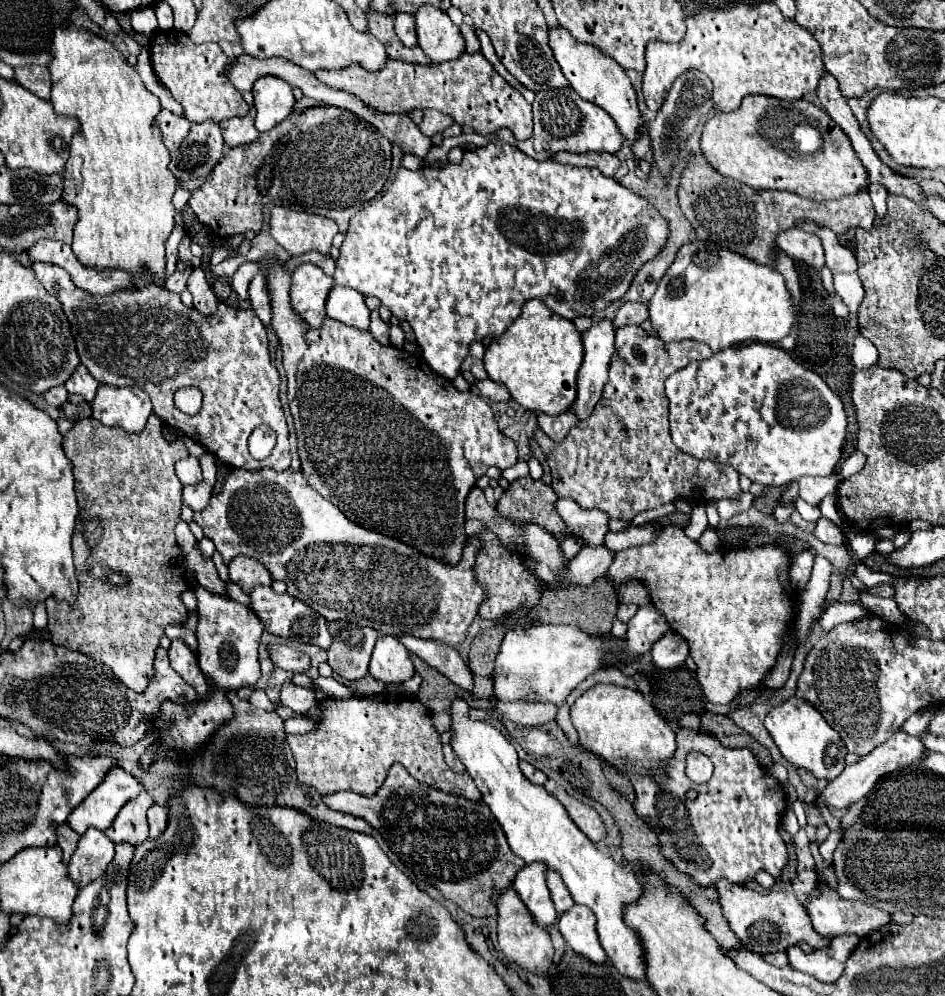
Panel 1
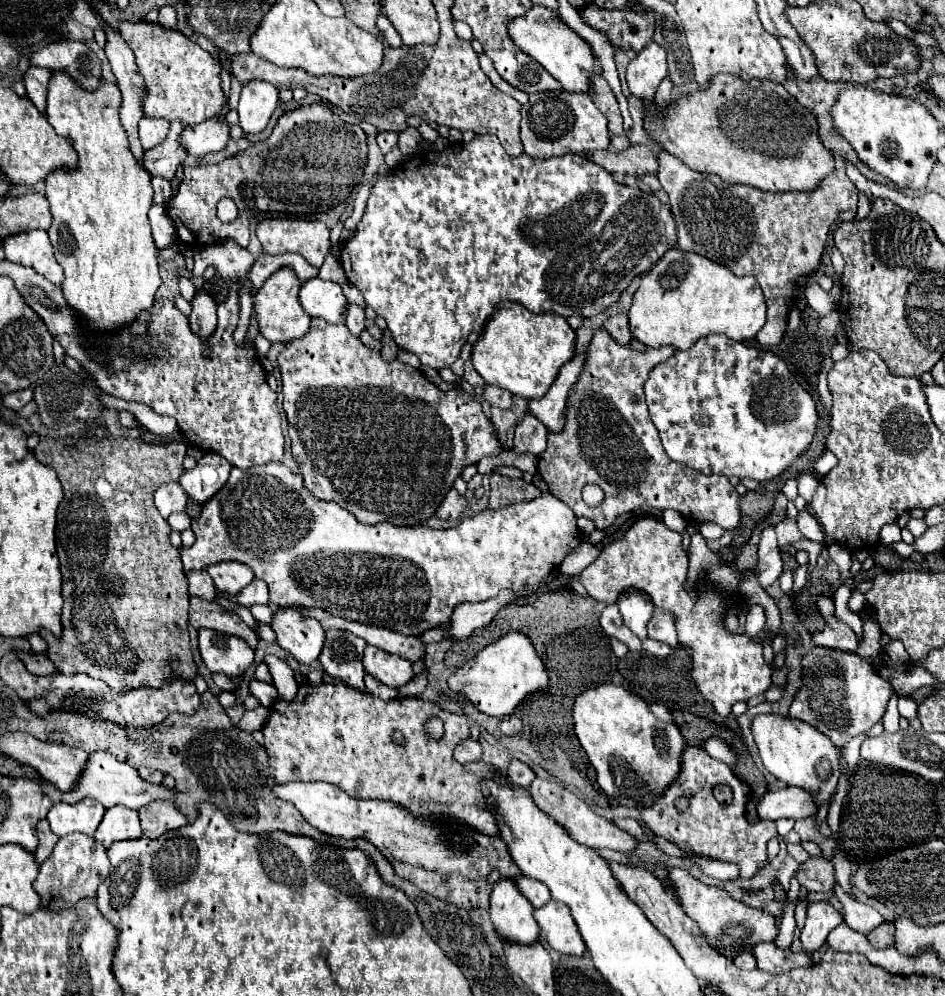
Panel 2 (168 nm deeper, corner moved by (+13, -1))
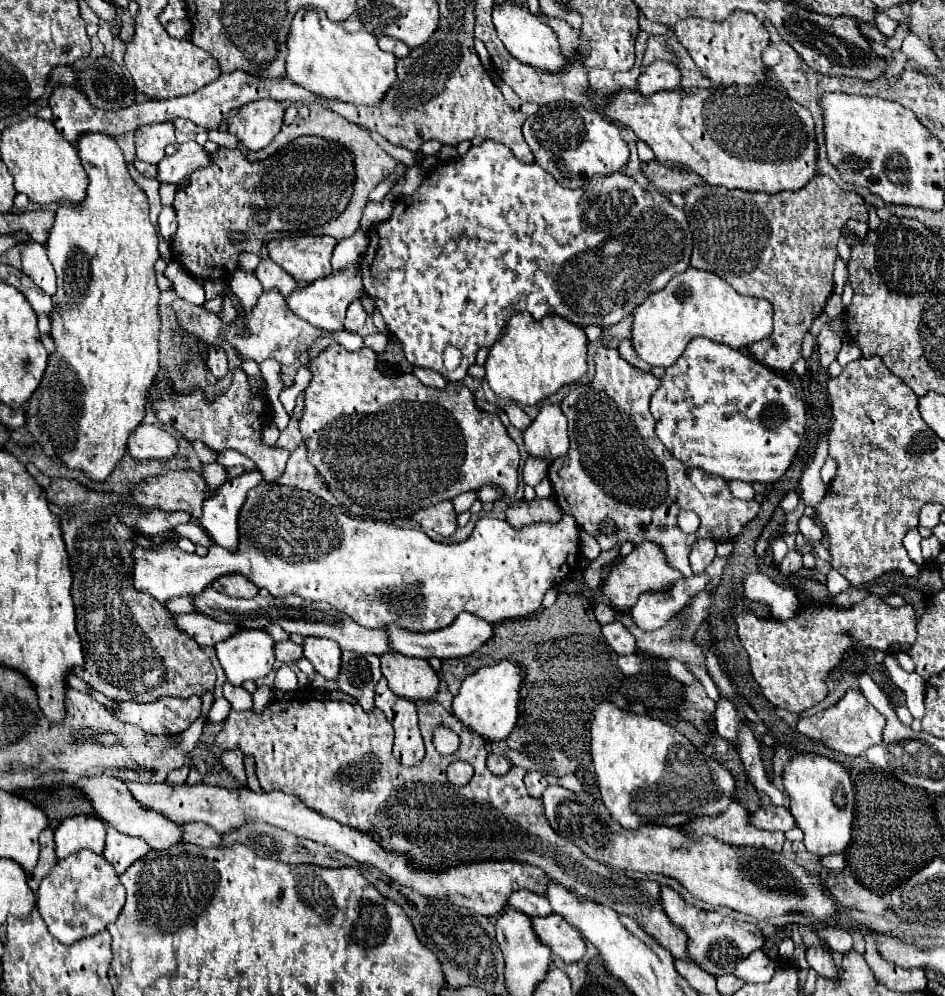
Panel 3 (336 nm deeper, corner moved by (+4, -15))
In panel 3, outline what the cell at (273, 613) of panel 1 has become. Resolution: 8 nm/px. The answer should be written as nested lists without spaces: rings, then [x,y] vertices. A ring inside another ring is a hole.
[[[310,637],[310,639],[304,639],[302,653],[322,677],[326,677],[326,679],[338,677],[338,669],[340,669],[340,647],[338,647],[338,643],[334,643],[330,639]]]

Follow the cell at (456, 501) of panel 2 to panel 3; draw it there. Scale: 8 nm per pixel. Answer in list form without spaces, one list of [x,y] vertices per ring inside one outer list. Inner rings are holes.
[[[446,501],[446,503],[438,503],[434,507],[428,507],[428,509],[422,509],[422,511],[414,513],[412,521],[420,523],[424,529],[432,529],[432,531],[436,531],[444,537],[450,537],[458,529],[456,517],[458,515],[454,511],[452,501]]]

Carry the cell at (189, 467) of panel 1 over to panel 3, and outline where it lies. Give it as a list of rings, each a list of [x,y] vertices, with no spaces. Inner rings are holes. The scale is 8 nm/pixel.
[[[246,471],[240,477],[222,483],[204,499],[200,525],[216,545],[224,549],[238,547],[238,511],[244,503],[246,491],[260,481],[262,475],[258,471]]]

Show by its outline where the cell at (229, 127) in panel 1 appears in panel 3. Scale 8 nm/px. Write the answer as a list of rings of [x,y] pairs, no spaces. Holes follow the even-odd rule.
[[[186,141],[178,145],[178,151],[172,157],[164,157],[158,163],[158,181],[178,185],[194,169],[208,167],[212,163],[210,153],[196,141]]]

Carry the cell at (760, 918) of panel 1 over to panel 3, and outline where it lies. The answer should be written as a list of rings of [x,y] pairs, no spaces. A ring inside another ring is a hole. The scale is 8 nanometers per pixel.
[[[662,887],[662,905],[670,921],[680,925],[688,933],[688,955],[708,973],[720,977],[734,973],[734,963],[742,959],[742,955],[750,955],[750,951],[760,951],[764,947],[764,935],[754,923],[736,921],[728,915],[720,915],[714,911],[702,911],[694,905],[688,905],[672,887]]]

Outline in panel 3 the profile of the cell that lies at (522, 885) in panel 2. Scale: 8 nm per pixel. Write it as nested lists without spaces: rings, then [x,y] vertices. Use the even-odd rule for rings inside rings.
[[[516,891],[514,895],[510,895],[508,905],[522,911],[522,913],[526,913],[526,915],[530,915],[530,917],[552,913],[552,907],[550,907],[548,899],[544,895],[532,893],[532,891]]]

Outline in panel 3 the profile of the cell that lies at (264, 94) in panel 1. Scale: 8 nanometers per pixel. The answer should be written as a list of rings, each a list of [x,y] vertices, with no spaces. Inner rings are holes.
[[[258,99],[240,107],[228,123],[228,131],[234,133],[242,145],[250,151],[260,151],[276,137],[282,127],[284,107],[272,99]]]

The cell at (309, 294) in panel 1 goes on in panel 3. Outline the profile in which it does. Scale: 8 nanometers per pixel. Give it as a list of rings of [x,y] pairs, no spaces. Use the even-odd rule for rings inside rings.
[[[266,291],[260,297],[260,301],[254,305],[254,309],[250,311],[250,317],[244,319],[244,323],[240,319],[236,325],[226,327],[226,337],[236,347],[240,359],[252,359],[256,363],[262,363],[264,359],[276,359],[278,363],[292,365],[320,337],[332,337],[350,352],[358,351],[364,347],[363,337],[358,334],[354,335],[346,330],[340,332],[322,331],[322,329],[306,323],[304,319],[294,315],[290,311],[290,307],[286,307],[286,297],[278,295],[278,291]]]

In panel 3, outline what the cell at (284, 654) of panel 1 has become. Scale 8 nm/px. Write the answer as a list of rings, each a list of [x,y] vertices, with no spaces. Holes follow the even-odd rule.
[[[202,613],[176,615],[176,623],[182,631],[186,631],[190,637],[194,637],[200,647],[216,645],[240,631],[240,627],[236,627],[236,623],[220,623]]]

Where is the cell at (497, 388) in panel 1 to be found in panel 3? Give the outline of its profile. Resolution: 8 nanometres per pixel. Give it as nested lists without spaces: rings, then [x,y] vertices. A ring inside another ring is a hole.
[[[510,403],[510,405],[504,405],[504,413],[508,415],[508,419],[510,419],[510,425],[512,427],[516,427],[516,429],[520,429],[520,431],[524,431],[532,421],[530,421],[530,417],[516,405],[516,403]]]

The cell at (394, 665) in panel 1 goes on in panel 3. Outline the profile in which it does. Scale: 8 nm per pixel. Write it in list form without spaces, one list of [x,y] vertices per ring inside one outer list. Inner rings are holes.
[[[390,651],[380,657],[382,675],[388,681],[390,691],[410,701],[434,699],[438,689],[438,675],[426,659],[406,657],[402,653]]]

